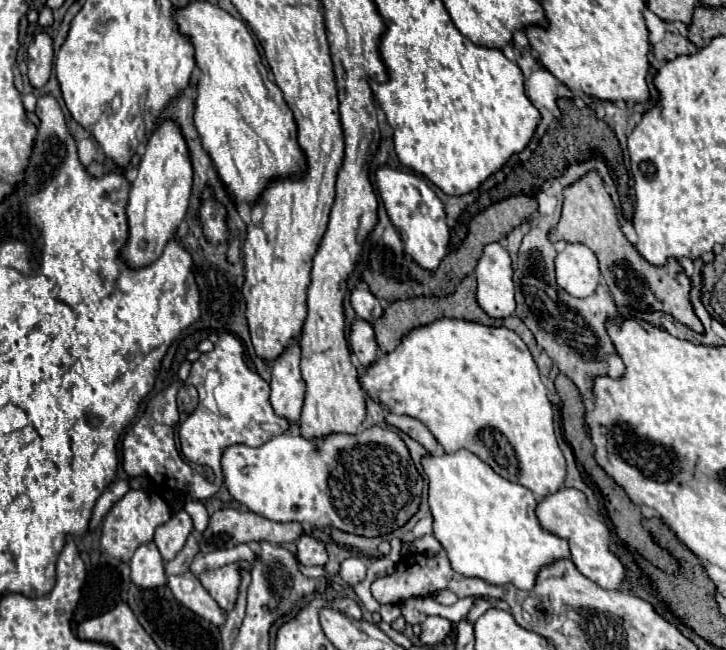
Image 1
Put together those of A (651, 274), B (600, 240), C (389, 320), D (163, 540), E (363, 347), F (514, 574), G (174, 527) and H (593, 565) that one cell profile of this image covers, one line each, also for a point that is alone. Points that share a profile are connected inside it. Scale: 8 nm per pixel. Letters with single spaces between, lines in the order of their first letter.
A B
C
D G
E
F
H

